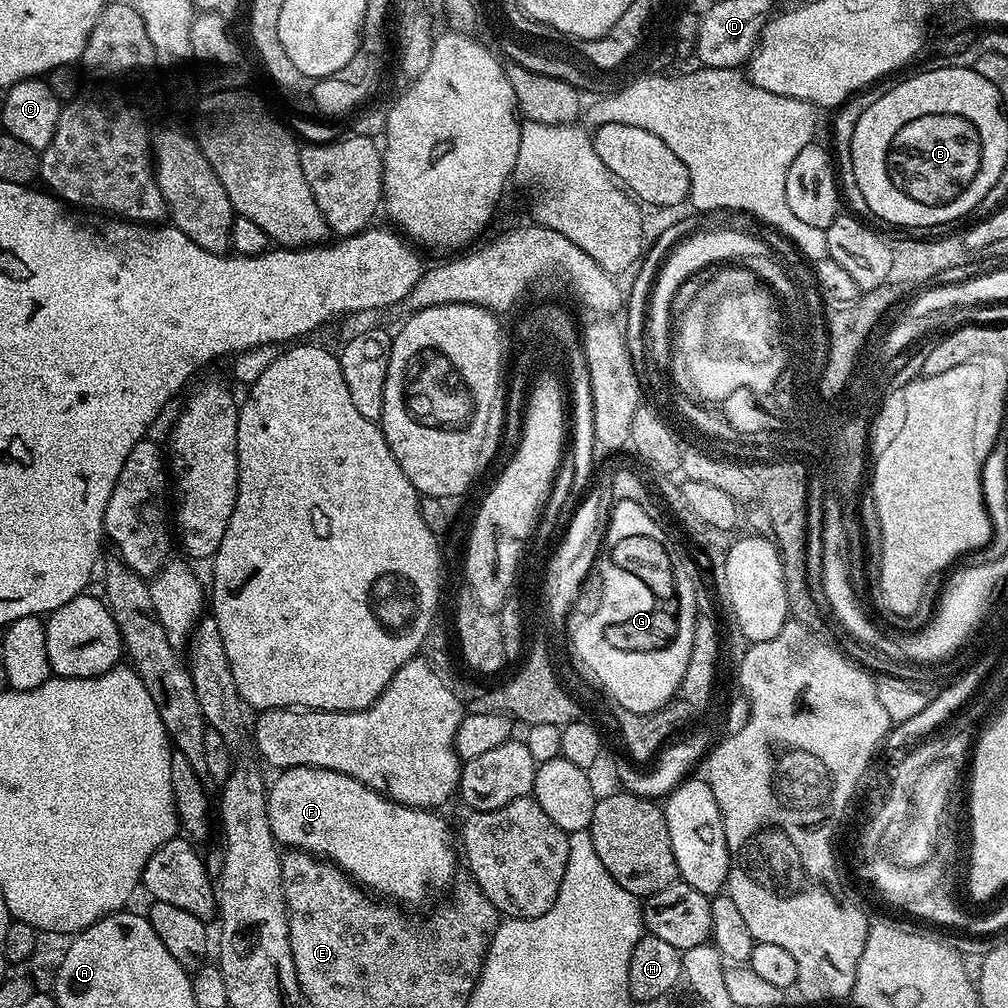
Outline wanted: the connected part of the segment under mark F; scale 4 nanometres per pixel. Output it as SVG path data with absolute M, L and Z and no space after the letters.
M298 766L297 768L283 769L277 776L280 777L278 777L273 784L271 781L271 783L267 785L268 821L270 822L270 830L274 834L277 845L283 846L288 850L309 852L312 856L319 856L322 860L330 860L333 864L337 864L341 870L347 872L357 884L363 886L369 893L375 894L385 901L395 902L400 906L405 906L404 904L424 904L435 892L442 891L444 887L445 891L445 889L453 883L454 877L457 875L455 872L456 856L458 860L458 848L454 843L454 832L448 829L448 824L440 817L441 813L439 811L429 810L427 808L411 808L405 804L399 804L383 796L381 792L376 792L370 786L366 786L346 774L335 772L334 770L326 770L325 768Z

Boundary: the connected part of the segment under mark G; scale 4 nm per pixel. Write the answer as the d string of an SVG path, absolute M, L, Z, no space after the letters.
M620 504L620 508L611 508L598 557L600 601L572 636L572 648L577 658L596 675L595 683L604 692L608 691L620 708L631 712L653 712L661 708L671 696L675 696L682 674L686 674L686 662L690 662L690 646L694 642L692 584L688 584L688 576L684 576L684 564L680 564L680 560L676 560L676 564L668 564L664 548L668 548L668 544L664 544L664 536L656 532L652 520L648 520L636 504Z

